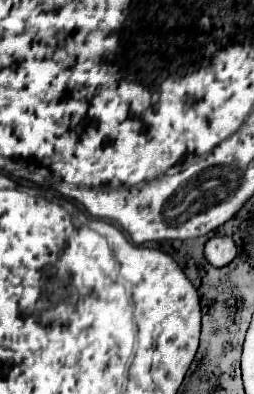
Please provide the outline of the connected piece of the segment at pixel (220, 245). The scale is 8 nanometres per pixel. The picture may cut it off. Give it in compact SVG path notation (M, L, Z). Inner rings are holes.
M219 235L219 237L211 237L205 243L203 253L205 253L205 259L213 267L225 267L225 265L229 265L237 257L237 247L235 247L231 237Z

